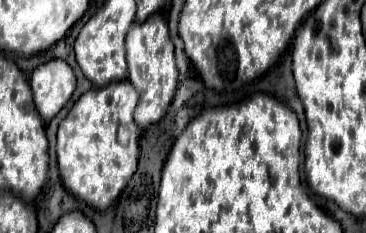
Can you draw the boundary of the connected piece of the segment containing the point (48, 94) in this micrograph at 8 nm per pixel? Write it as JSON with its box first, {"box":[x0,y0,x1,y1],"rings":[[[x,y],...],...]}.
{"box":[29,60,75,122],"rings":[[[49,60],[33,70],[29,84],[41,120],[49,122],[71,98],[75,74],[65,60]]]}

